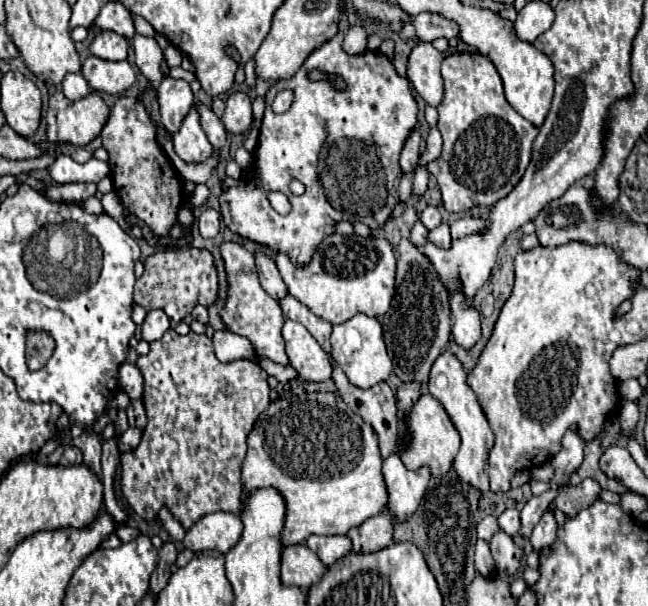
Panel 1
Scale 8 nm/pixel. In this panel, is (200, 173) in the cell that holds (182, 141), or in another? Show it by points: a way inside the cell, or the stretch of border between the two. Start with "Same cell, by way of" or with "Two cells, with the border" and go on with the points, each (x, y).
Two cells, with the border (171, 137), (171, 146), (174, 148), (175, 153), (183, 161), (190, 164), (202, 163), (208, 160), (214, 153), (214, 150)

